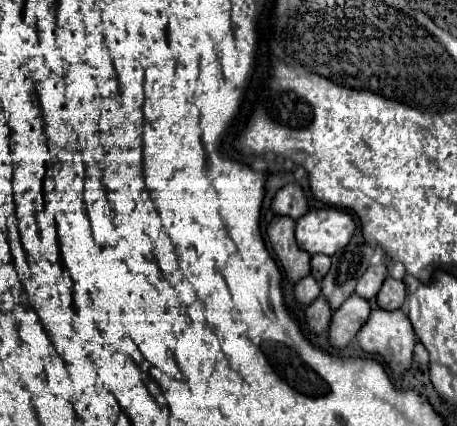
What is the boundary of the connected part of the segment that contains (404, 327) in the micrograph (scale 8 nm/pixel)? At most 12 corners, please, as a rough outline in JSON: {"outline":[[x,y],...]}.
{"outline":[[375,308],[357,334],[395,376],[413,358],[415,330],[403,310]]}

